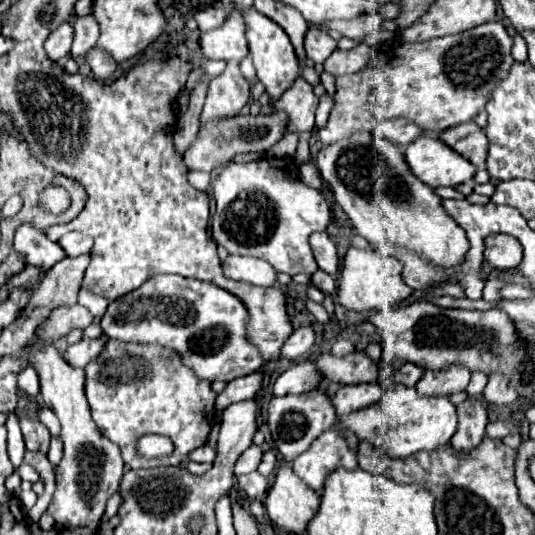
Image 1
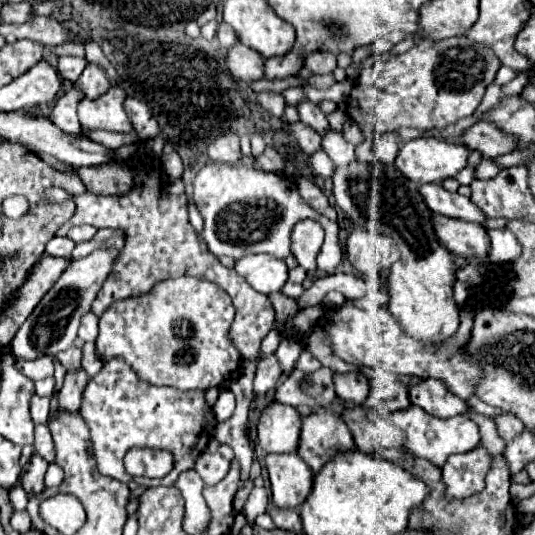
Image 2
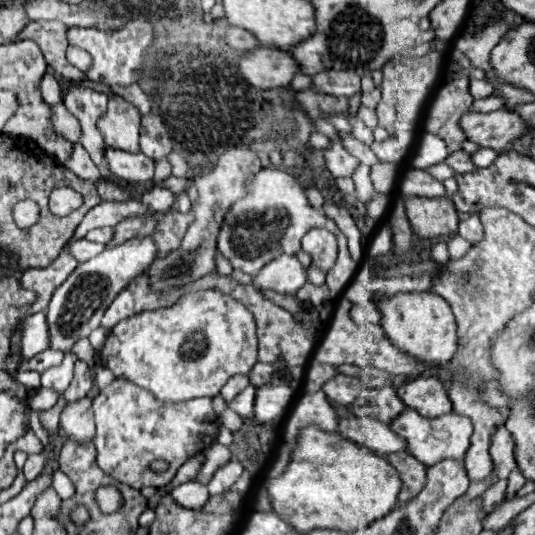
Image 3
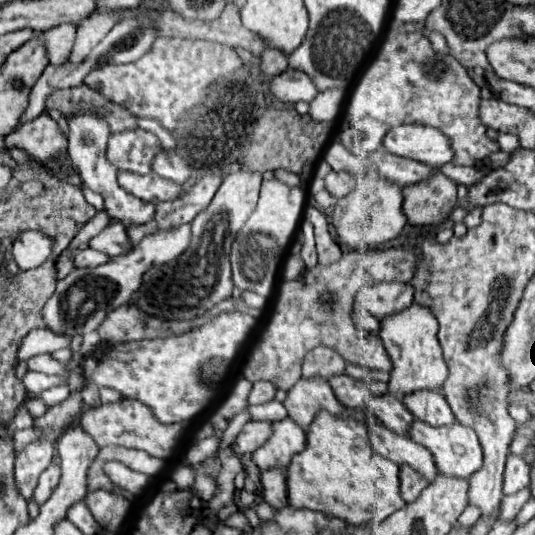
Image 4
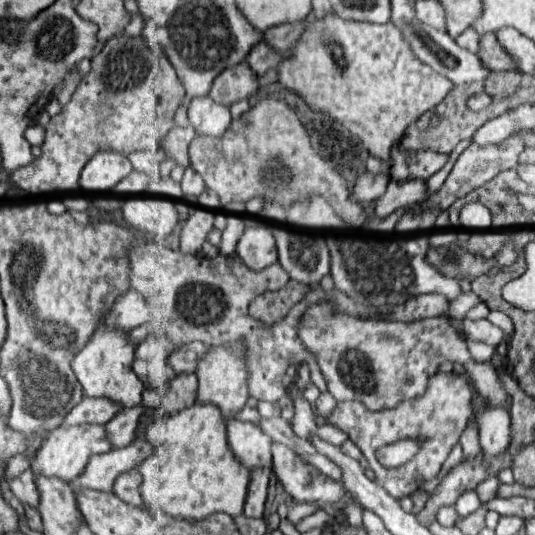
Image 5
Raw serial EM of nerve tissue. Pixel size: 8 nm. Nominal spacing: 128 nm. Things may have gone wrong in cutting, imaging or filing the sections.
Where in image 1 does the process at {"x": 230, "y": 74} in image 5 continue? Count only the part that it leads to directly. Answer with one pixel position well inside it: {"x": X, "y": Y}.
{"x": 229, "y": 43}

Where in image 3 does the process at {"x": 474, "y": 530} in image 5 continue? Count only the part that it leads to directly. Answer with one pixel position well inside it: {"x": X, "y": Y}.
{"x": 46, "y": 506}

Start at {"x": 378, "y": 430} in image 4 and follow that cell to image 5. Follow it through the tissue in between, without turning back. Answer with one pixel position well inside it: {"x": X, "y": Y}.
{"x": 100, "y": 474}

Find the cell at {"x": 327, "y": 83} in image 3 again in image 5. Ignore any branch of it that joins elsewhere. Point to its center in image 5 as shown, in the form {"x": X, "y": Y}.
{"x": 205, "y": 117}

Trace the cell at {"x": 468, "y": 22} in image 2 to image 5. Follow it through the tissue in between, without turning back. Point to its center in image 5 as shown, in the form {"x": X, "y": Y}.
{"x": 98, "y": 4}

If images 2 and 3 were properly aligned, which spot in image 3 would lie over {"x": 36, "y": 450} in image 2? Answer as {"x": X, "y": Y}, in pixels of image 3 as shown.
{"x": 46, "y": 453}

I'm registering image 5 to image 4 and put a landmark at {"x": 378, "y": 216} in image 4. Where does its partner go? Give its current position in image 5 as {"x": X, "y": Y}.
{"x": 144, "y": 213}

